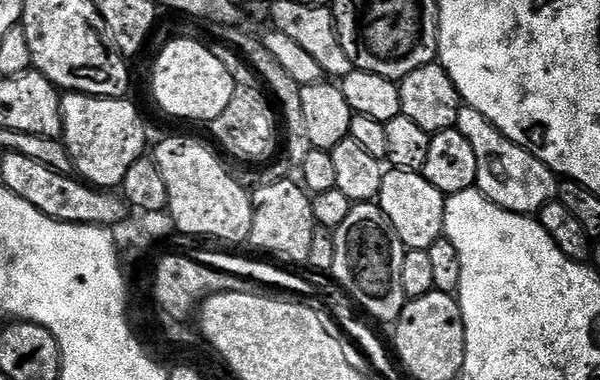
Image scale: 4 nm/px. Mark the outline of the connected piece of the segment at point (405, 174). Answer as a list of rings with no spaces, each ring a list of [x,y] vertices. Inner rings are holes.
[[[395,169],[382,174],[382,186],[376,203],[392,223],[396,235],[405,243],[407,249],[430,249],[432,243],[439,241],[446,227],[446,198],[421,172],[413,169]]]

